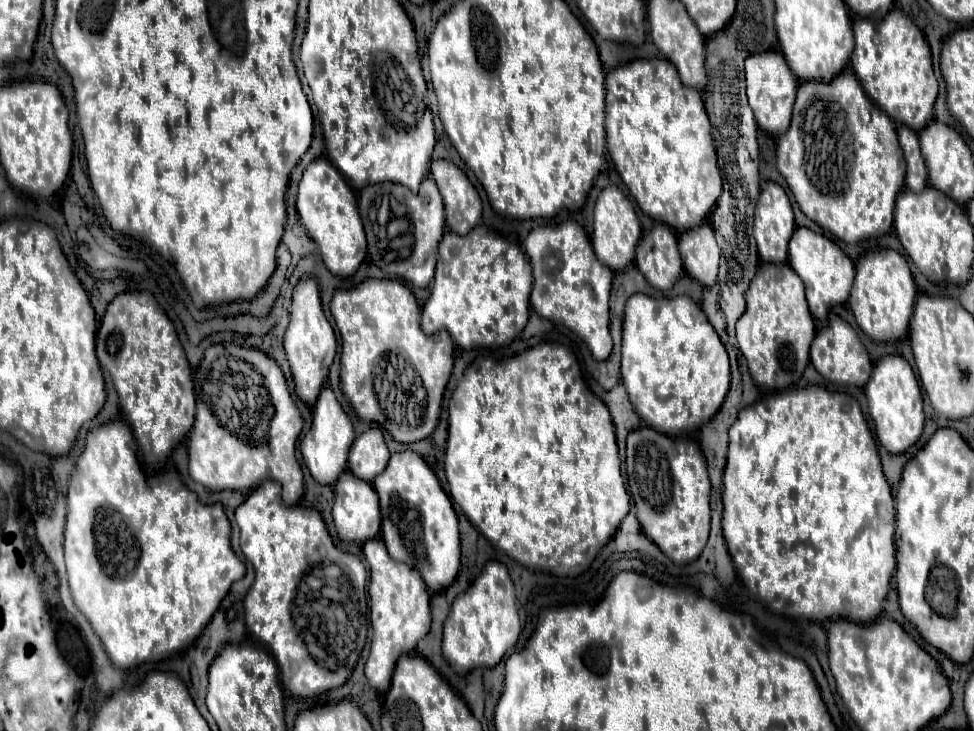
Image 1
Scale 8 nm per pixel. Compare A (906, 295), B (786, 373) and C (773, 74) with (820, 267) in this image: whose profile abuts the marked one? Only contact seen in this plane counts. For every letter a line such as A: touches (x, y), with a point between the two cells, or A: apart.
A: touches (852, 282)
B: touches (804, 292)
C: apart

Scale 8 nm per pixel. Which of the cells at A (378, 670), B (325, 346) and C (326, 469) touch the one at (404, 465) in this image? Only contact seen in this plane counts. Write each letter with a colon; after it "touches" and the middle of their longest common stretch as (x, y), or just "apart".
A: touches (406, 565)
B: apart
C: apart

